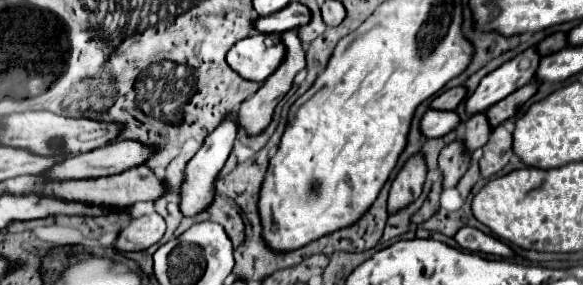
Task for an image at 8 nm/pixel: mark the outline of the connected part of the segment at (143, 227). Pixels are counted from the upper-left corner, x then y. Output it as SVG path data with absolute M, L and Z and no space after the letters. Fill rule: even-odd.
M145 215L135 219L127 229L119 233L117 249L119 251L145 251L155 245L165 233L165 221L161 215Z

